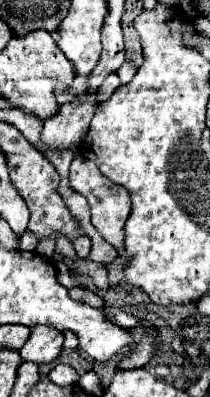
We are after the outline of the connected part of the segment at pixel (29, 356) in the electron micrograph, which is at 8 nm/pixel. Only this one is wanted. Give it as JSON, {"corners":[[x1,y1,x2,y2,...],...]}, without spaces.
{"corners":[[37,325,31,327,31,335,19,353,25,361,37,365,53,363,61,353,61,345,63,345,63,335,57,329,47,325]]}

